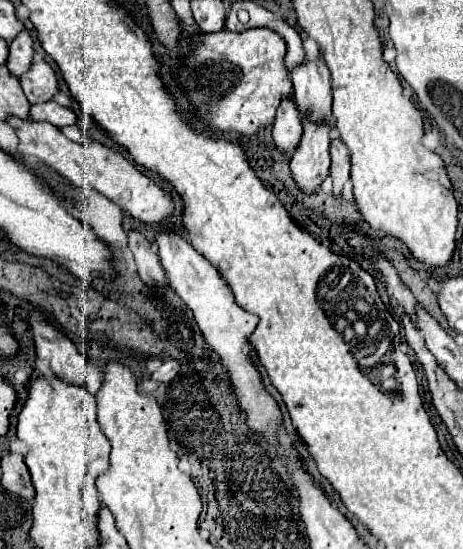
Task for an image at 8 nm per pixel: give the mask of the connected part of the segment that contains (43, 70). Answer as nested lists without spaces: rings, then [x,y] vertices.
[[[36,61],[32,69],[20,79],[24,95],[28,101],[42,103],[42,101],[52,101],[54,95],[58,93],[58,79],[54,69],[46,61]]]

